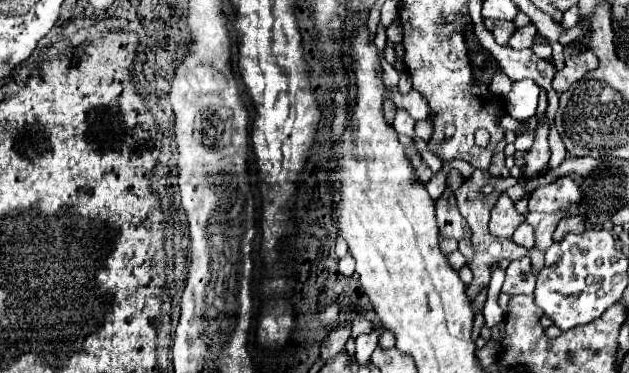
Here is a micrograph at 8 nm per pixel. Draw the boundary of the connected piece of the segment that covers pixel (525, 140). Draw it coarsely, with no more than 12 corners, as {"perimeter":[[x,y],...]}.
{"perimeter":[[535,131],[517,136],[516,150],[529,150],[534,142]]}

